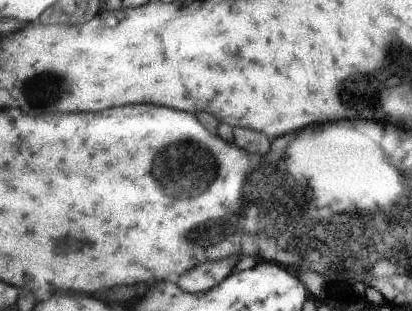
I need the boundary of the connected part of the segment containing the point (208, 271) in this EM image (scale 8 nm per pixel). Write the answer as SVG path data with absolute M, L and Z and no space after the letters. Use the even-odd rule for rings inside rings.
M231 257L219 261L206 261L175 279L186 292L197 293L204 292L218 286L226 277L229 277L236 263L242 257Z

